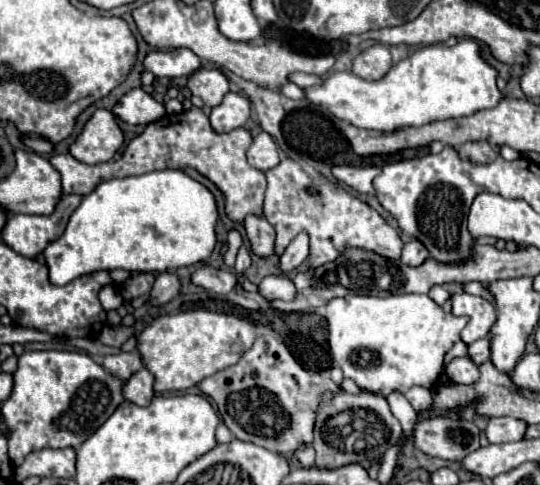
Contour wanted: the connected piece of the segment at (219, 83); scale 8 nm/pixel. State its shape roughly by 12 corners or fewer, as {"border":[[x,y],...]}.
{"border":[[216,68],[190,74],[188,88],[210,108],[230,90]]}

